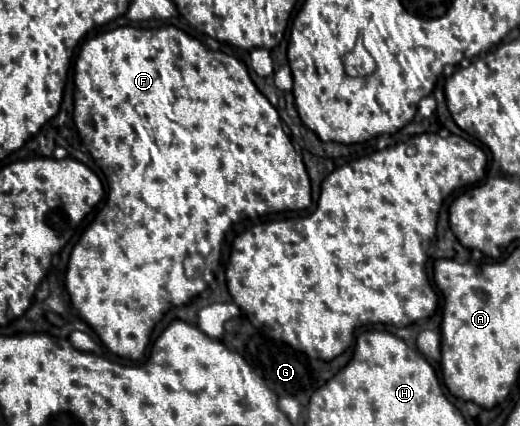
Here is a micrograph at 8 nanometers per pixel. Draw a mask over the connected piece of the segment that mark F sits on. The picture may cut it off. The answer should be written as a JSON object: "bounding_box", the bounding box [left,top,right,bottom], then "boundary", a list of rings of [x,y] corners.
{"bounding_box":[65,26,311,360],"boundary":[[[121,26],[115,30],[99,32],[91,38],[87,38],[81,44],[81,50],[75,60],[75,126],[79,136],[83,138],[89,154],[105,172],[107,178],[107,200],[101,208],[101,212],[95,214],[93,222],[87,226],[79,242],[73,246],[67,274],[65,274],[65,286],[71,296],[73,308],[79,312],[79,316],[97,332],[101,342],[117,356],[139,360],[145,354],[145,348],[149,344],[149,336],[153,326],[161,320],[161,316],[173,308],[187,304],[193,296],[197,296],[207,284],[203,278],[189,280],[185,276],[183,260],[187,254],[201,254],[205,258],[207,266],[219,266],[219,254],[221,244],[225,240],[225,234],[229,228],[245,218],[257,220],[269,212],[283,212],[283,210],[305,210],[311,206],[311,184],[305,170],[305,164],[301,156],[295,152],[289,136],[283,132],[283,122],[277,114],[277,110],[271,106],[271,102],[257,90],[253,80],[249,78],[247,66],[239,62],[237,58],[223,54],[219,50],[209,50],[205,44],[201,44],[197,38],[191,38],[183,30],[175,26],[161,26],[153,30],[145,28],[133,28],[133,26]]]}

